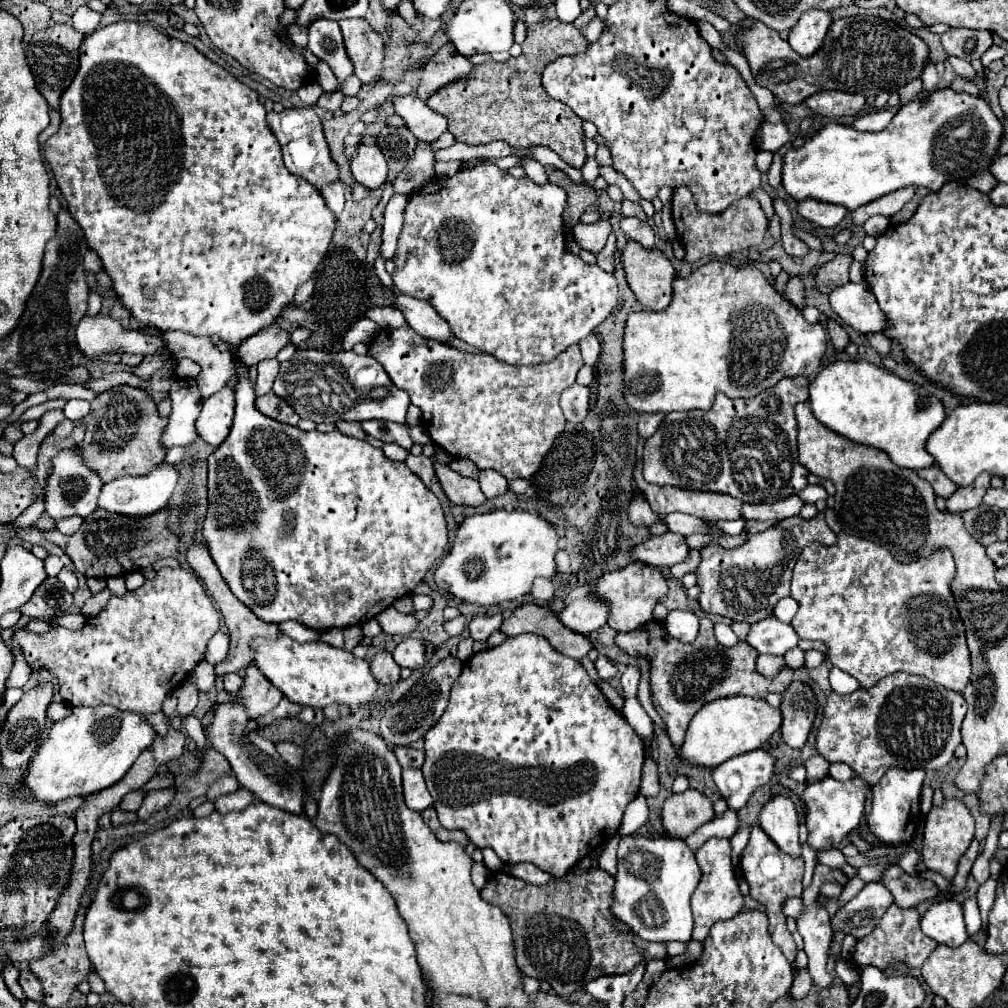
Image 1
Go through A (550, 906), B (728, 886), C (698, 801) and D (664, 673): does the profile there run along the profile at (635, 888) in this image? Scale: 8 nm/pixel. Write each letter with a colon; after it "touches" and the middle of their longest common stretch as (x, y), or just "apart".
A: touches (623, 922)
B: touches (693, 892)
C: touches (672, 836)
D: apart

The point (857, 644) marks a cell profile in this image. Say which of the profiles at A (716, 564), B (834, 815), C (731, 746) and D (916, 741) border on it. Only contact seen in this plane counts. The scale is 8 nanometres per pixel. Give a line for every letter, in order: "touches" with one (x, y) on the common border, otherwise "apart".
A: touches (799, 554)
B: apart
C: apart
D: touches (913, 674)

